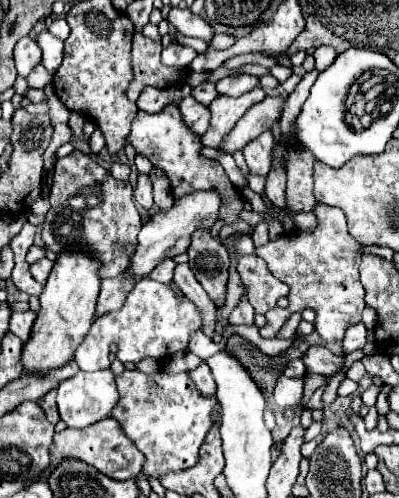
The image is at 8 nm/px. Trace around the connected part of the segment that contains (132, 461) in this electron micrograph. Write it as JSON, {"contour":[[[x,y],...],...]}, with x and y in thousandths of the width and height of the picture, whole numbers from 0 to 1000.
{"contour":[[[266,837],[266,841],[251,841],[241,849],[231,849],[226,857],[211,857],[211,861],[160,861],[150,869],[135,873],[135,894],[125,902],[130,910],[130,926],[125,926],[125,938],[100,950],[105,954],[120,954],[120,946],[130,946],[130,934],[140,934],[145,926],[155,926],[160,918],[190,918],[190,922],[206,922],[226,934],[236,934],[251,950],[281,958],[281,962],[326,962],[326,958],[341,958],[356,942],[356,930],[361,930],[361,914],[346,906],[346,898],[321,886],[321,878],[311,873],[311,865],[301,861],[301,849],[281,837]]]}

